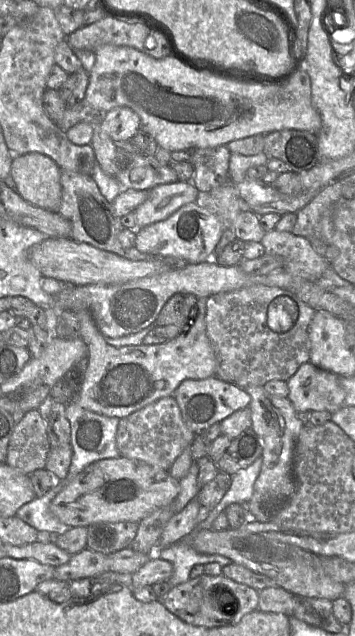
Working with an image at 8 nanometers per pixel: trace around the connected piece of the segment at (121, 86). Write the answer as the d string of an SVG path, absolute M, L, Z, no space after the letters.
M106 44L98 48L95 54L96 61L89 73L85 100L102 112L116 107L132 109L140 117L140 128L149 133L159 147L169 152L212 148L233 140L284 129L317 134L322 126L321 116L312 104L311 80L303 65L288 80L277 85L265 85L215 73L198 72L170 55L155 59L128 46Z

